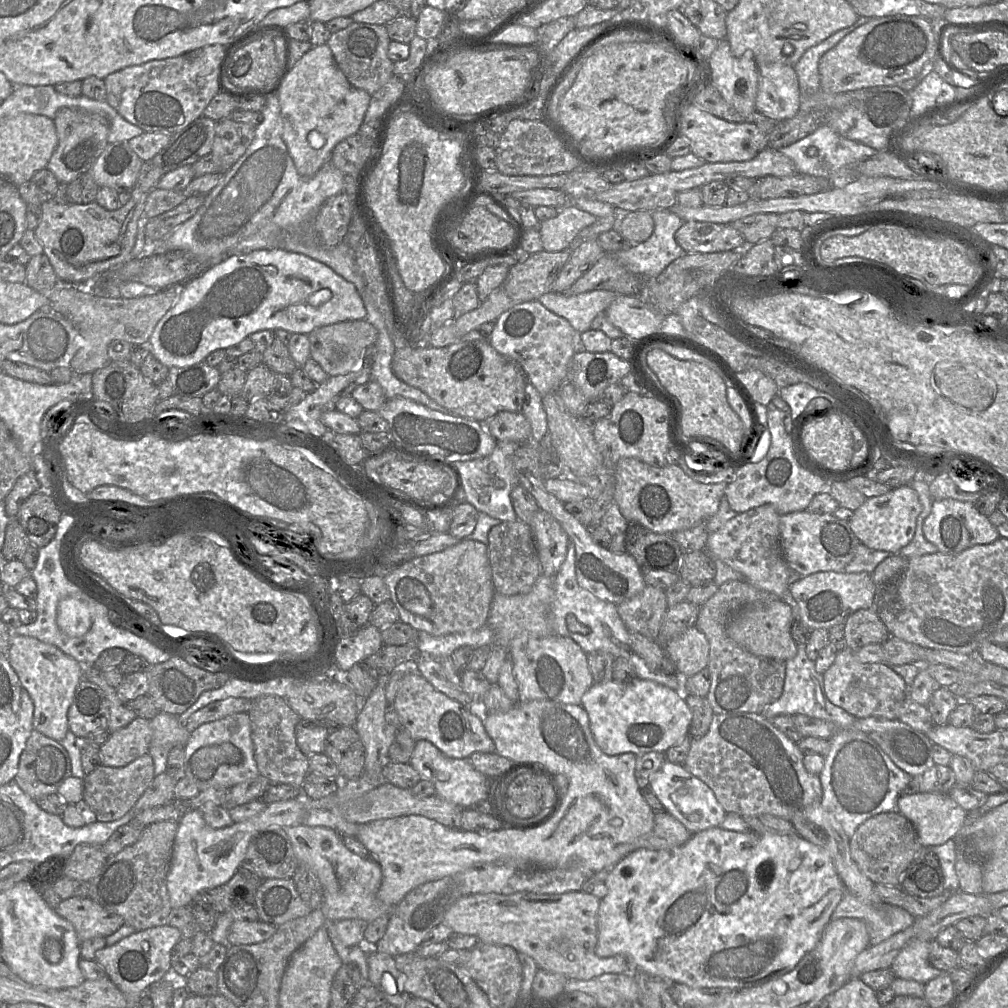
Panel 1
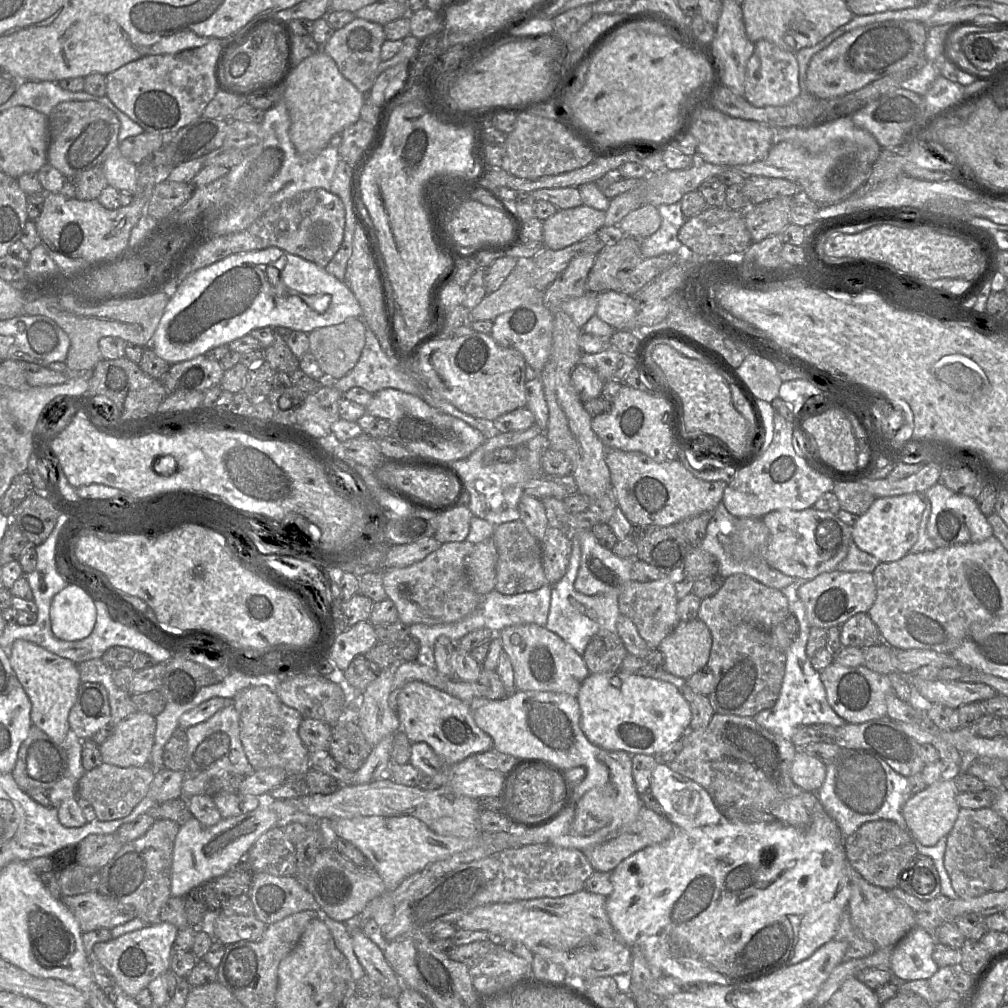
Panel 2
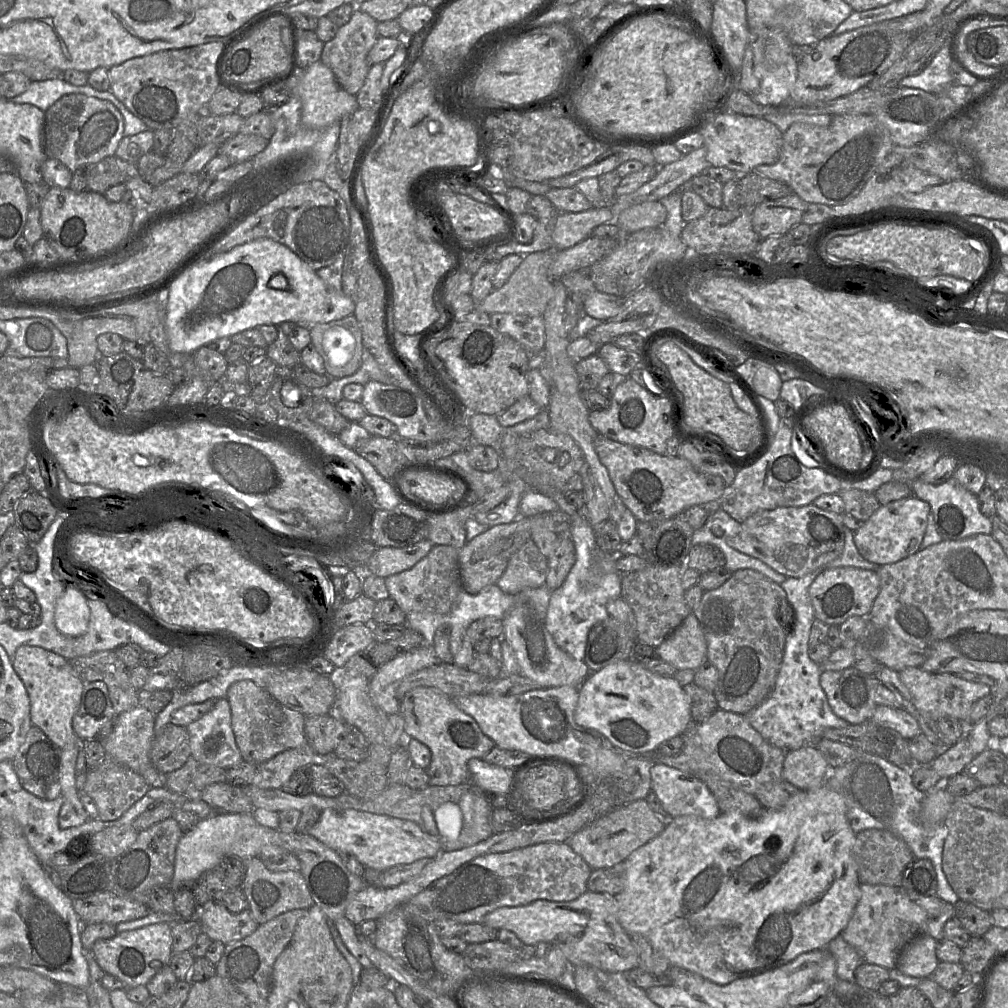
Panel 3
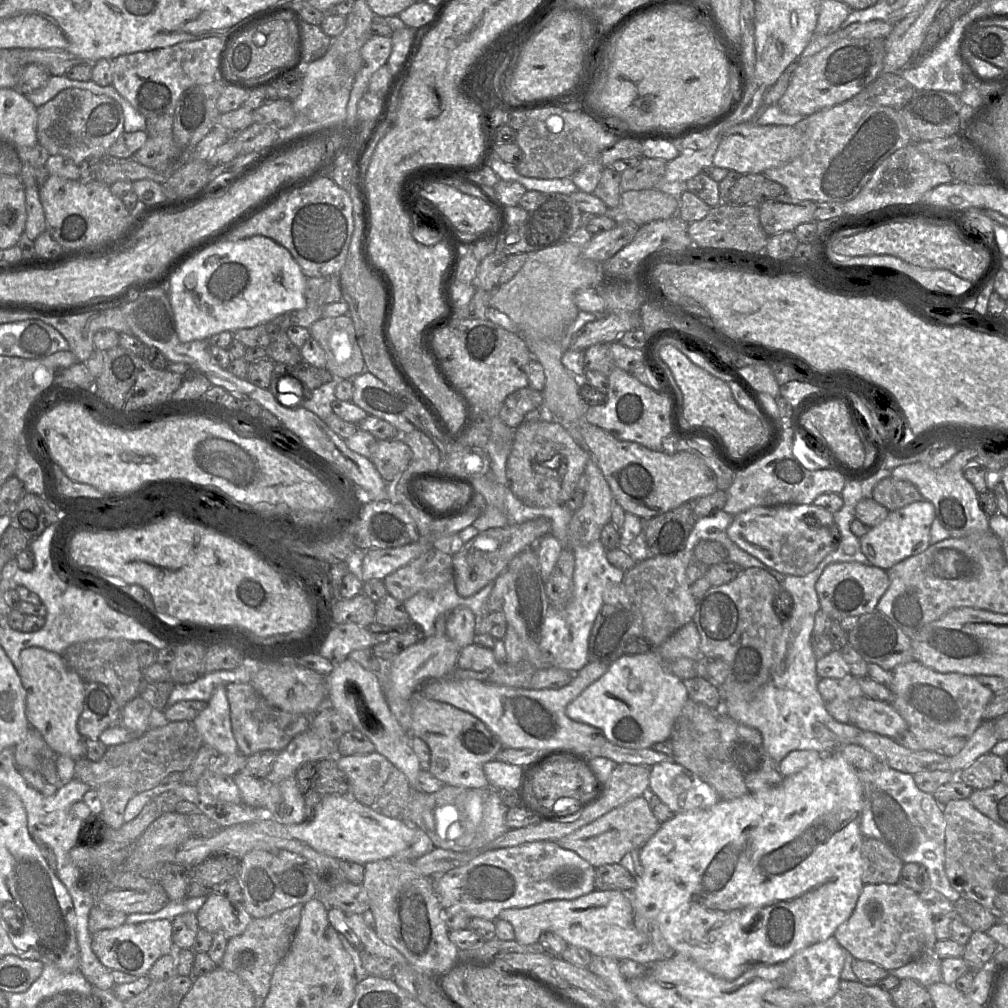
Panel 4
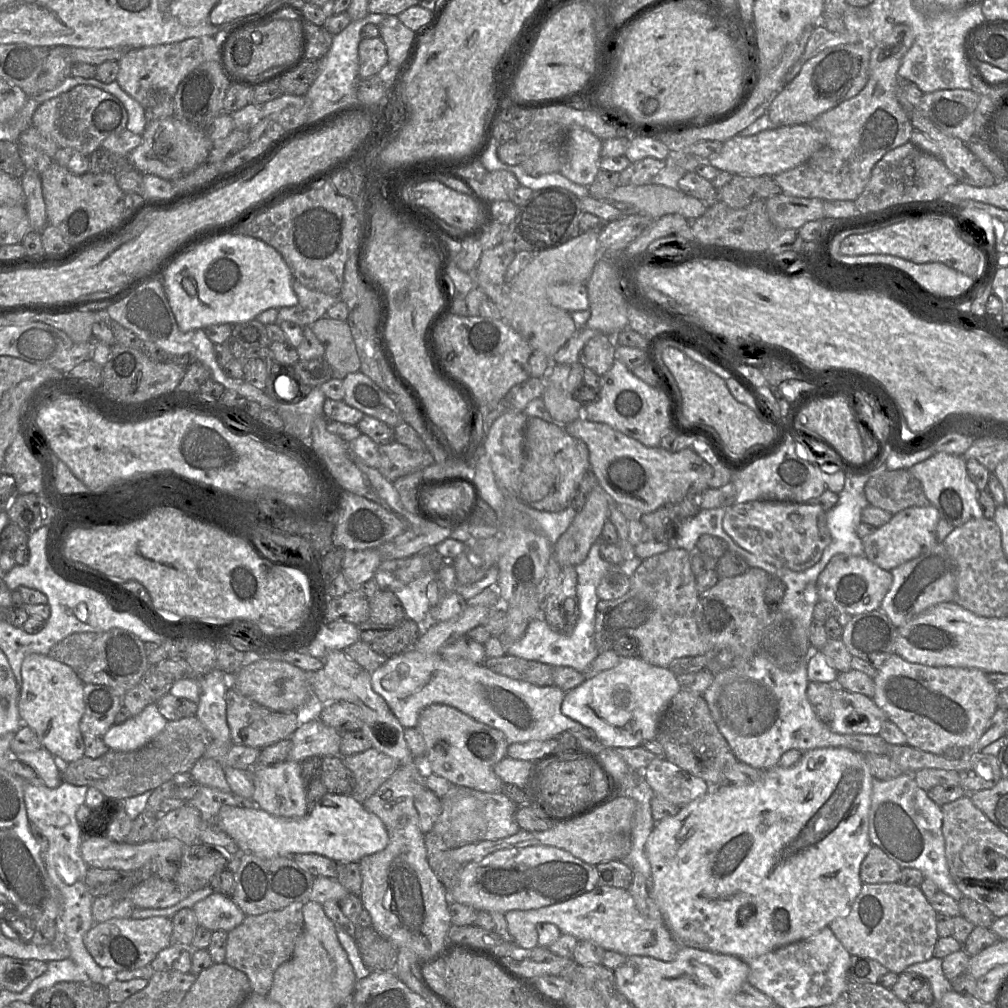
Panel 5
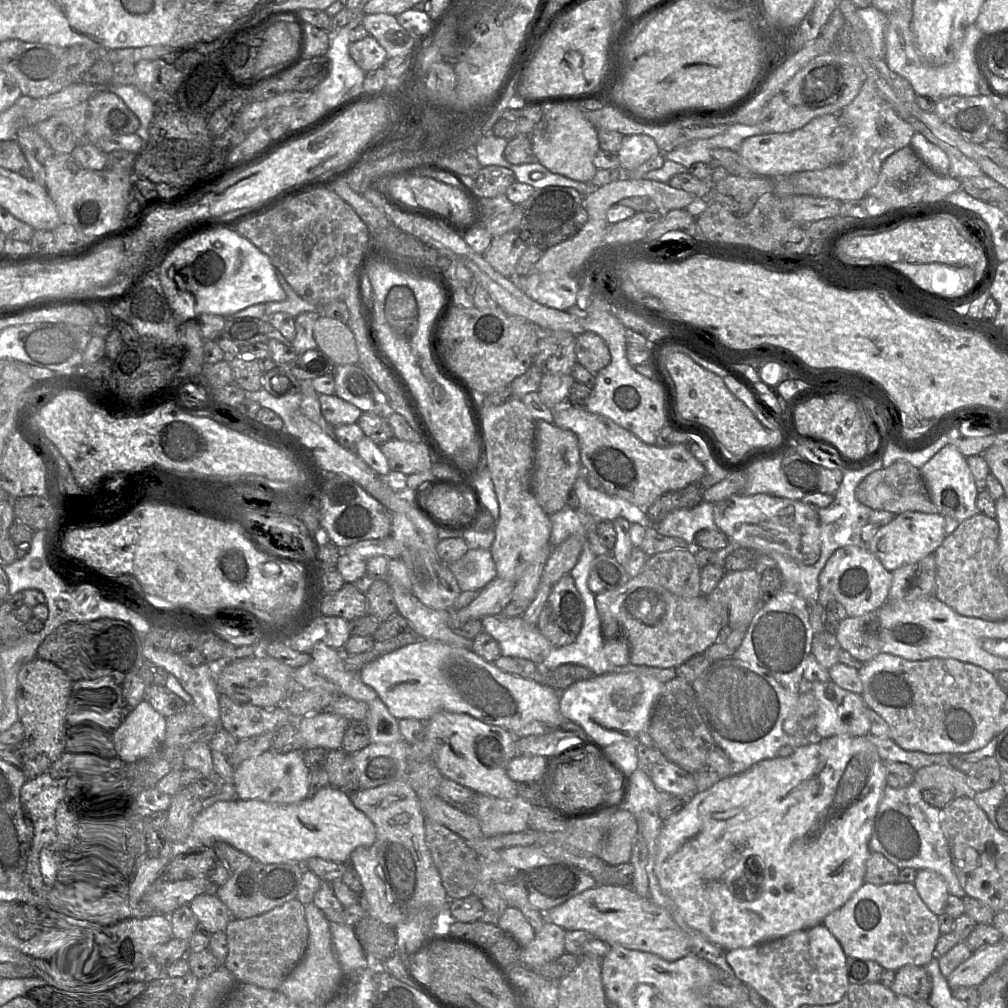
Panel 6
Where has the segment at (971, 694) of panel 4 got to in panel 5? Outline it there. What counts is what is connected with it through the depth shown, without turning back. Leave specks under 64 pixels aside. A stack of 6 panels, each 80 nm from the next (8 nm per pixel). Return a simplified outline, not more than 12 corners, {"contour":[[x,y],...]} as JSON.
{"contour":[[893,654],[872,700],[933,754],[973,747],[999,692],[976,668]]}

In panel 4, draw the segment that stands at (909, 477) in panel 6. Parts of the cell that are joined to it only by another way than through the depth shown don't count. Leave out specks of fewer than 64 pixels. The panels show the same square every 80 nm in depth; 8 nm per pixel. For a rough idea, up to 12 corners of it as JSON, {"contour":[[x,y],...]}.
{"contour":[[891,476],[872,499],[891,512],[923,497],[911,482]]}

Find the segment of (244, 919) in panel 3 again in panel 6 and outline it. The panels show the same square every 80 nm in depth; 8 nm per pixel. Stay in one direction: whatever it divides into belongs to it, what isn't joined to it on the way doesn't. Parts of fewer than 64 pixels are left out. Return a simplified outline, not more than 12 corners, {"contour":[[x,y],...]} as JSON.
{"contour":[[214,892],[197,895],[189,905],[211,934],[234,919]]}

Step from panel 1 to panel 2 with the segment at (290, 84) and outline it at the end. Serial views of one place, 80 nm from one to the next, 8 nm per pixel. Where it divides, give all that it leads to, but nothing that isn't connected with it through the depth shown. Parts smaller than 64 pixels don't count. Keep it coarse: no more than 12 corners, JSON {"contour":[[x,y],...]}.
{"contour":[[322,50],[283,87],[289,138],[324,149],[360,119],[364,94]]}

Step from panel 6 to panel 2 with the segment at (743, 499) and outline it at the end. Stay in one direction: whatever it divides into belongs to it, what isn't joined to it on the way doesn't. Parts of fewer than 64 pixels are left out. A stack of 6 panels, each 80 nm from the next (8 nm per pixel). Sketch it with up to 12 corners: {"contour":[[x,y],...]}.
{"contour":[[814,507],[776,510],[763,560],[798,580],[836,570],[851,527]]}

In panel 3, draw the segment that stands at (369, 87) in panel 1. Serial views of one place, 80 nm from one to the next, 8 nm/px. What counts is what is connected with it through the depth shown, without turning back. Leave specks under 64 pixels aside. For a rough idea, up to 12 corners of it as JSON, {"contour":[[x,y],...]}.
{"contour":[[356,7],[324,44],[320,61],[357,95],[379,37],[373,17]]}

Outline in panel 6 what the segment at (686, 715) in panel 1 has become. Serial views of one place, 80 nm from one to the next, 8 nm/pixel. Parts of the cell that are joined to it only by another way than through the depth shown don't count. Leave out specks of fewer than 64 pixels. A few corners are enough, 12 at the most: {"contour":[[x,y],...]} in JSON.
{"contour":[[634,671],[560,693],[560,711],[605,748],[648,730],[663,686]]}

